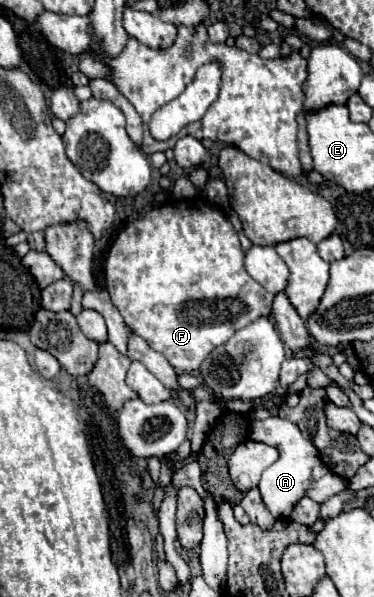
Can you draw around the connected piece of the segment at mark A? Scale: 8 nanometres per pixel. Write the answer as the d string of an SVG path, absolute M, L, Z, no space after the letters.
M270 416L266 420L256 420L254 422L254 440L270 444L280 452L280 458L270 468L264 470L260 486L258 486L268 510L272 512L272 516L290 518L292 508L296 506L296 502L300 498L308 496L314 502L322 504L330 496L344 490L344 480L340 476L326 476L326 478L318 478L318 480L312 478L312 468L314 468L316 462L320 462L320 454L318 454L316 446L308 438L302 436L300 428L294 422L284 420L280 416Z

